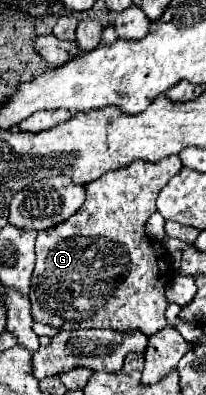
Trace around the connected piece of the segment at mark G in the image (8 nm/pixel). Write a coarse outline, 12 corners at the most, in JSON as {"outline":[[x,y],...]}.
{"outline":[[178,155],[86,185],[38,231],[34,321],[168,325],[174,277],[146,235]]}

